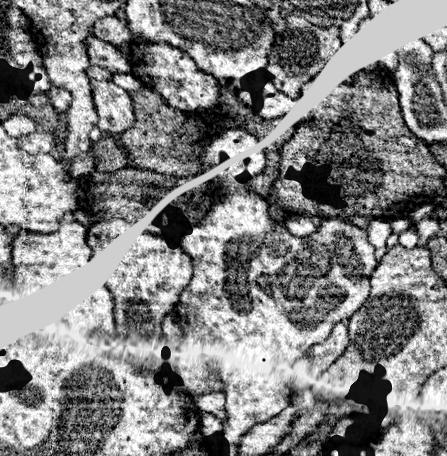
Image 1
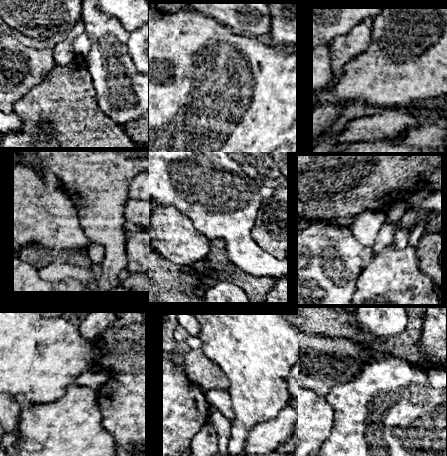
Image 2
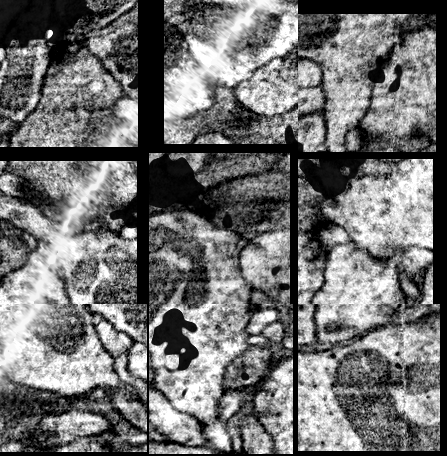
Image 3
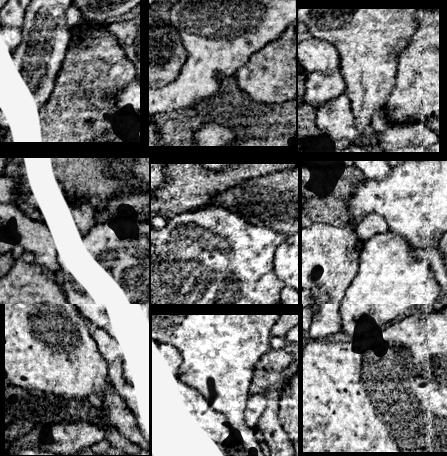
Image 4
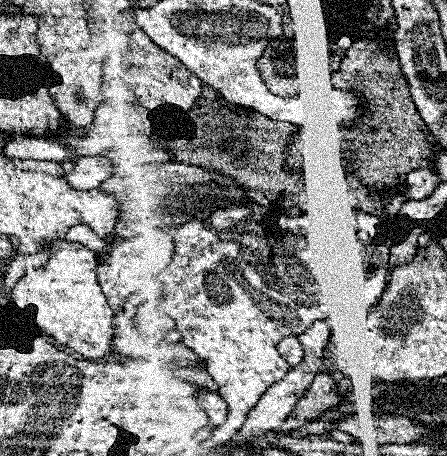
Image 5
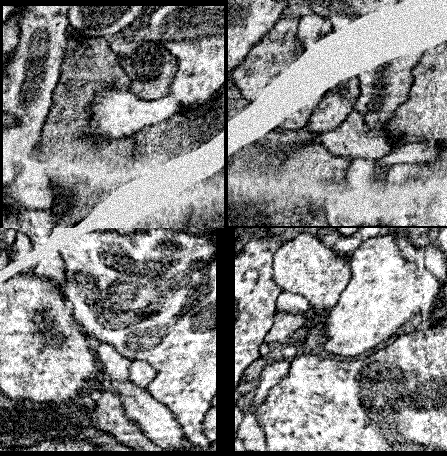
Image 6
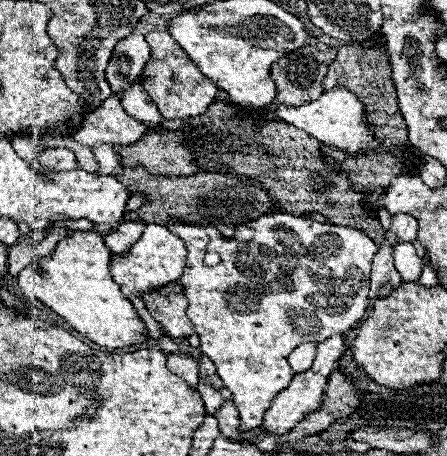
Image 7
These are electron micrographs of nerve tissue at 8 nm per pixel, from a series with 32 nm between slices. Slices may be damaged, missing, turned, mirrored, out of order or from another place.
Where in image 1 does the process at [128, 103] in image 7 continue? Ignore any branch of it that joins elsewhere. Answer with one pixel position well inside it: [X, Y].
[102, 55]

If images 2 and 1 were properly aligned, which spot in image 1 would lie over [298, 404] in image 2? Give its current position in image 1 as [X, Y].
[154, 252]

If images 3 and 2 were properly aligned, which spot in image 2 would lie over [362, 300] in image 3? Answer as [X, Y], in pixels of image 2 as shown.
[60, 447]

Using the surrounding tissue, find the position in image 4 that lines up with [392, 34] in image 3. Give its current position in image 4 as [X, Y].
[416, 17]

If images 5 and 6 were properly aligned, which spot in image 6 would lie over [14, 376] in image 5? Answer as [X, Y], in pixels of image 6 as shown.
[424, 379]

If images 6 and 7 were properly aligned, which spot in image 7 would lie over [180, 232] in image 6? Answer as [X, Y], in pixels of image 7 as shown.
[265, 215]

